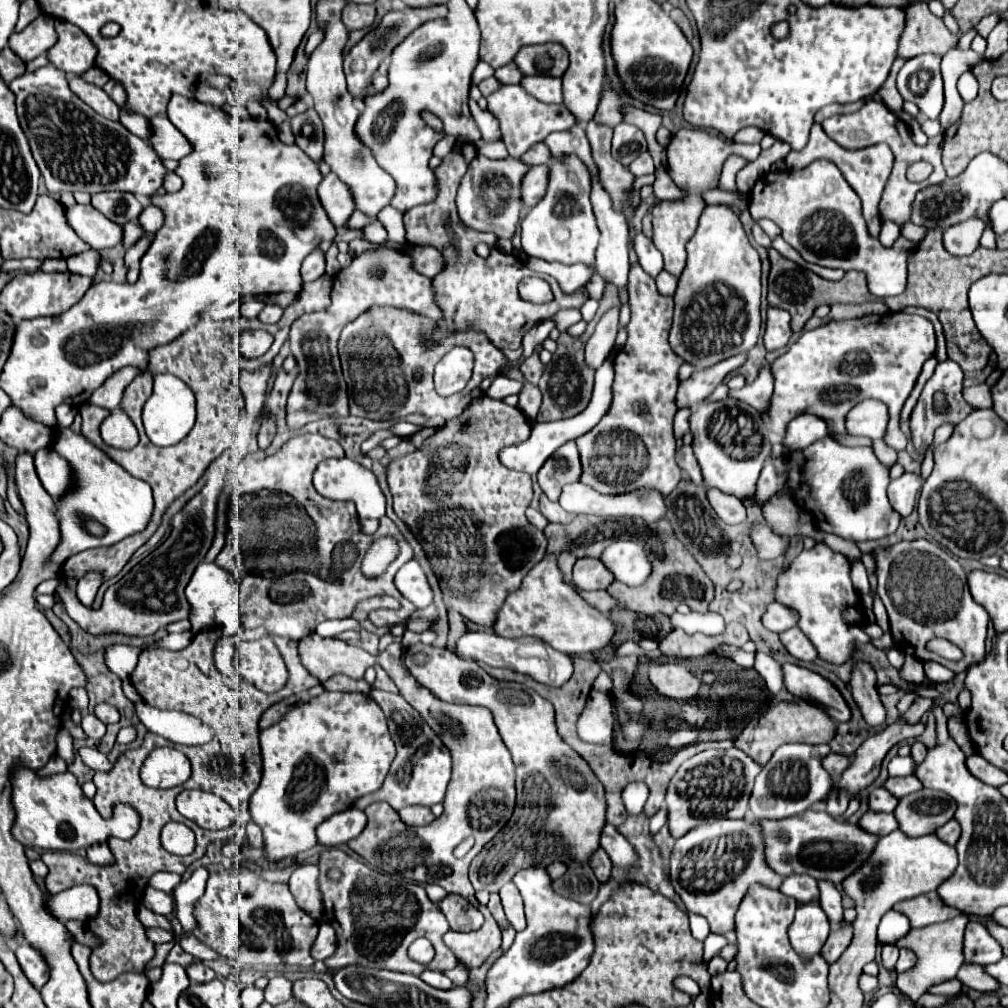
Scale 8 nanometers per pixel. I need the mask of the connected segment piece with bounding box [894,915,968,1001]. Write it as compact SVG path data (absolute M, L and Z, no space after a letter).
M956 915L956 917L948 919L948 921L934 923L930 927L910 929L904 937L894 941L894 945L908 947L908 949L912 949L918 955L916 965L912 969L904 971L904 973L898 973L898 979L896 979L896 987L902 993L906 993L912 1001L918 1001L918 997L928 993L930 987L956 977L958 969L964 963L964 959L962 959L962 935L964 935L966 923L968 923L966 915Z

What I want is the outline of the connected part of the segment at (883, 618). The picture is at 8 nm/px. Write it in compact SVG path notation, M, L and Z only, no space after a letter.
M877 594L875 595L874 599L875 600L874 600L873 612L876 617L876 623L884 631L883 635L886 636L890 635L892 638L892 634L890 633L890 624L889 624L886 608L884 607L881 599L878 597Z

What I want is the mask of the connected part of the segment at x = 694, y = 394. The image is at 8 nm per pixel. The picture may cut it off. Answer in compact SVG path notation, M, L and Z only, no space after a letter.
M742 353L742 355L734 355L730 359L724 359L722 363L708 367L706 371L694 371L678 387L678 395L676 395L678 407L692 407L692 405L704 401L724 381L724 377L730 375L732 371L736 371L738 367L742 367L746 363L746 359L748 359L748 353Z

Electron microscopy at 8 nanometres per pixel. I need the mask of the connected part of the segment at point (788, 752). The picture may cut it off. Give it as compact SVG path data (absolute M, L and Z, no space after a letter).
M782 745L776 749L772 759L762 767L756 777L752 795L750 795L750 811L754 819L782 819L800 815L810 809L814 803L822 801L832 787L832 777L822 769L820 759L828 755L828 745Z

